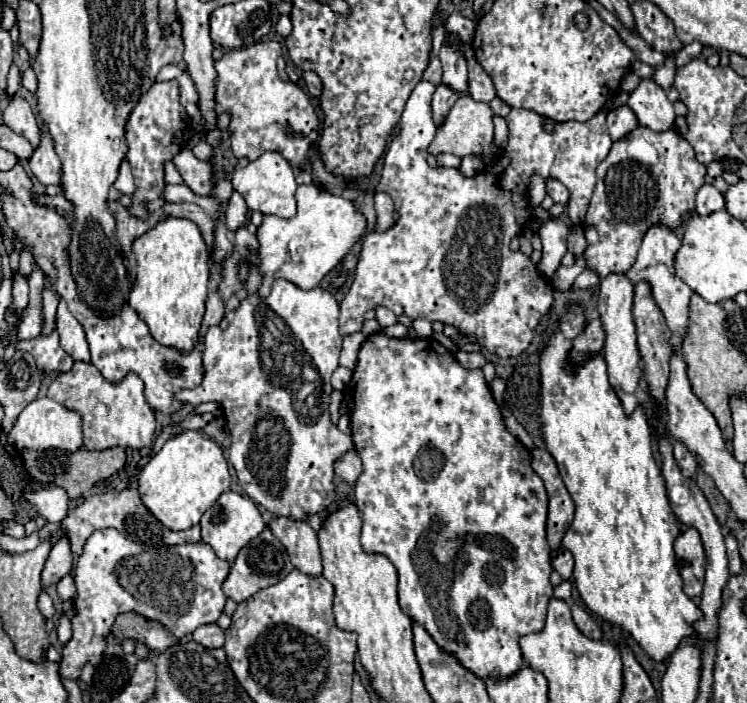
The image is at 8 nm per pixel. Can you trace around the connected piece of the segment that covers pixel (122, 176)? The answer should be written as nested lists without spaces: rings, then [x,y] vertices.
[[[127,161],[121,163],[121,169],[119,169],[119,177],[115,181],[115,187],[121,193],[125,193],[125,195],[133,195],[135,193],[135,179],[133,179],[133,173],[131,173]]]

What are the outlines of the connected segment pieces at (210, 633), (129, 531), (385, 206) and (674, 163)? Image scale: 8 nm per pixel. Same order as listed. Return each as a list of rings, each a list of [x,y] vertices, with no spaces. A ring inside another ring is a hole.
[[[201,625],[193,633],[193,641],[211,649],[211,647],[223,647],[225,643],[225,633],[219,629],[219,625]]]
[[[123,489],[123,491],[105,491],[99,495],[89,495],[85,497],[73,511],[69,511],[67,519],[61,523],[61,527],[65,527],[65,535],[71,541],[71,551],[79,557],[81,549],[85,547],[85,541],[101,529],[109,529],[109,527],[117,527],[119,533],[125,533],[125,537],[129,537],[135,543],[141,545],[181,545],[181,543],[199,543],[201,535],[199,535],[199,525],[193,525],[187,531],[169,531],[165,529],[141,503],[141,497],[137,493],[137,489]]]
[[[375,193],[375,213],[377,213],[377,223],[375,223],[375,231],[383,233],[387,229],[393,227],[393,201],[387,193]]]
[[[639,127],[629,133],[623,141],[613,143],[609,155],[597,167],[597,185],[589,201],[589,209],[583,221],[583,231],[587,239],[587,249],[583,253],[587,269],[595,271],[599,279],[609,273],[627,273],[641,247],[641,237],[653,225],[665,225],[669,229],[681,227],[695,213],[695,195],[701,185],[705,185],[705,165],[695,159],[693,147],[675,131],[655,133],[647,127]]]

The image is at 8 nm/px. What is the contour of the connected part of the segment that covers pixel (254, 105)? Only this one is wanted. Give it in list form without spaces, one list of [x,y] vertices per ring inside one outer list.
[[[263,41],[255,43],[251,47],[233,49],[223,55],[221,61],[215,63],[217,69],[217,111],[229,111],[231,113],[231,125],[229,125],[229,141],[233,155],[237,159],[247,157],[249,161],[261,157],[265,151],[279,151],[293,169],[303,169],[303,165],[309,161],[309,149],[319,139],[319,117],[315,113],[315,107],[309,101],[309,95],[295,83],[283,81],[277,73],[277,57],[281,55],[281,43],[279,41]]]

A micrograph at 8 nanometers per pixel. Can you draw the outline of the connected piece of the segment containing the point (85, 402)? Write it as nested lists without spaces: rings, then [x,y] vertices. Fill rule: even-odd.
[[[77,361],[69,373],[53,379],[47,397],[83,415],[83,447],[89,451],[101,451],[111,447],[143,449],[151,447],[155,441],[155,415],[145,401],[143,381],[133,373],[127,375],[119,385],[111,385],[101,377],[95,365]]]

